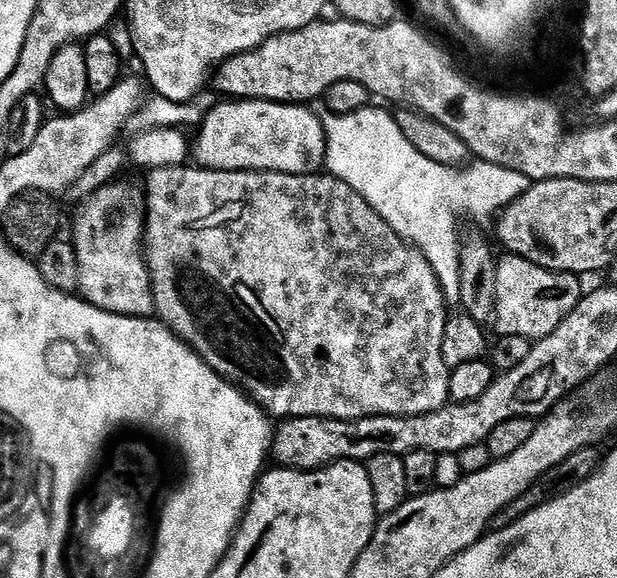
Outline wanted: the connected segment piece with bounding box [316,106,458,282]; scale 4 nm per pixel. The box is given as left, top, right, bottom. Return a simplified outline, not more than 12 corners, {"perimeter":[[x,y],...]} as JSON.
{"perimeter":[[382,108],[316,113],[325,171],[358,190],[441,281],[451,169]]}

